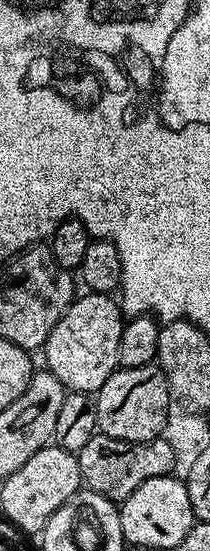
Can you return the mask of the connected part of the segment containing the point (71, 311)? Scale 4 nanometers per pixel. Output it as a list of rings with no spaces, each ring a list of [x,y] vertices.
[[[84,293],[73,299],[43,345],[47,370],[52,371],[69,392],[95,393],[117,370],[118,341],[122,341],[126,316],[121,304],[112,298],[111,294]]]

